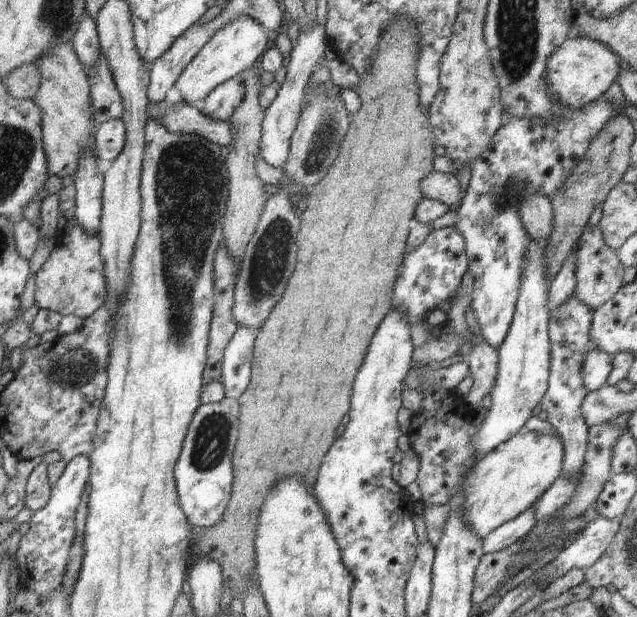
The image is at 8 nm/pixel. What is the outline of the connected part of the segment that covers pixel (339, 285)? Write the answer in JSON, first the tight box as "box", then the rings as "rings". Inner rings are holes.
{"box":[194,16,437,599],"rings":[[[410,16],[407,18],[398,18],[382,35],[380,42],[380,52],[372,62],[371,73],[361,79],[358,86],[351,90],[352,93],[361,97],[363,107],[359,109],[355,119],[351,121],[351,127],[348,127],[347,137],[341,143],[341,153],[337,157],[337,161],[333,163],[333,167],[329,169],[327,177],[318,181],[313,187],[308,188],[305,201],[309,203],[305,213],[299,215],[301,217],[301,231],[297,237],[299,243],[299,255],[297,255],[297,267],[295,273],[289,279],[289,285],[285,289],[283,299],[277,303],[273,315],[265,321],[265,325],[261,327],[261,333],[257,335],[255,341],[255,359],[253,359],[253,375],[251,375],[251,383],[247,387],[247,391],[239,397],[241,403],[241,413],[239,413],[239,435],[236,446],[232,453],[232,468],[234,473],[233,489],[229,503],[227,504],[224,516],[219,523],[212,525],[210,528],[199,529],[198,537],[194,544],[194,559],[208,558],[220,565],[222,571],[222,583],[229,589],[232,597],[239,597],[244,599],[250,590],[259,589],[259,582],[256,572],[256,549],[254,546],[254,539],[256,538],[256,529],[258,528],[258,517],[260,509],[266,500],[267,495],[275,483],[283,481],[289,475],[297,475],[303,483],[307,483],[309,490],[312,489],[317,477],[317,469],[321,465],[321,459],[325,457],[325,453],[329,451],[329,447],[335,441],[335,433],[337,427],[341,425],[343,417],[349,413],[349,395],[351,395],[351,385],[353,379],[363,363],[363,357],[367,353],[369,341],[373,337],[373,333],[377,331],[377,327],[383,321],[383,318],[388,314],[388,311],[393,307],[392,295],[394,292],[395,280],[399,277],[401,265],[403,265],[403,255],[406,246],[406,241],[409,232],[414,224],[413,211],[415,205],[421,199],[421,189],[419,189],[419,181],[425,177],[430,171],[434,170],[433,158],[436,156],[433,152],[433,145],[437,145],[433,139],[433,132],[430,128],[429,116],[427,110],[421,111],[417,101],[418,90],[416,89],[416,57],[418,56],[418,32],[414,24],[410,21]],[[265,455],[279,455],[279,459],[269,459]]]}

